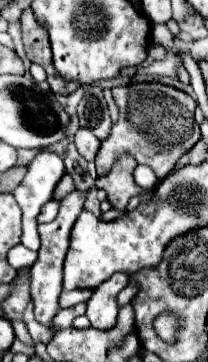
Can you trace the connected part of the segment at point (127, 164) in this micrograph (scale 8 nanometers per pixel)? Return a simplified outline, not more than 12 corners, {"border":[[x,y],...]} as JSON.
{"border":[[122,154],[96,186],[114,208],[148,192],[134,182],[134,158]]}

